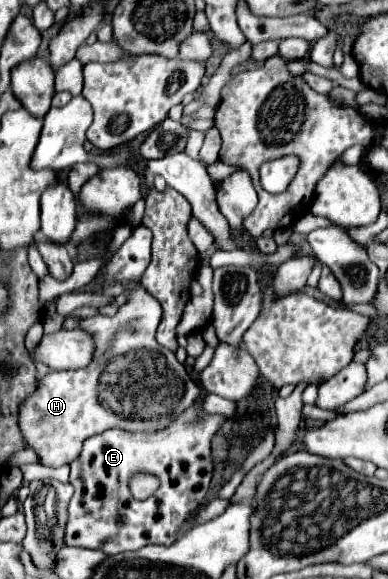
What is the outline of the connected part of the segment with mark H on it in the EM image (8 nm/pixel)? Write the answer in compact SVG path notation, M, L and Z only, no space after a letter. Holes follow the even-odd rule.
M132 283L132 287L126 291L128 303L118 309L114 317L90 317L82 319L80 327L84 331L90 331L96 337L96 353L94 361L76 371L54 371L46 375L40 383L34 395L30 395L20 409L20 429L22 435L38 455L40 461L48 467L62 467L70 465L74 459L78 459L82 451L82 443L106 429L118 427L132 433L154 433L166 429L172 421L176 421L188 407L202 401L202 387L188 375L184 365L176 359L174 351L162 347L156 341L156 329L162 319L162 307L158 301L150 297L142 289L140 283ZM178 377L182 377L182 385L186 385L186 393L178 397Z

